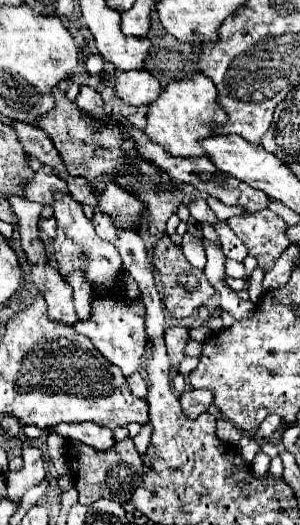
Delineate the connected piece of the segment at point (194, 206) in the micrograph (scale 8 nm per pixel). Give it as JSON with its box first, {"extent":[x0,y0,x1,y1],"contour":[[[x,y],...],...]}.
{"extent":[187,197,217,225],"contour":[[[197,197],[197,199],[189,201],[187,207],[189,207],[191,215],[193,215],[197,221],[209,221],[211,225],[217,225],[217,217],[215,217],[215,213],[211,211],[211,207],[207,205],[207,201],[205,201],[203,197]]]}

